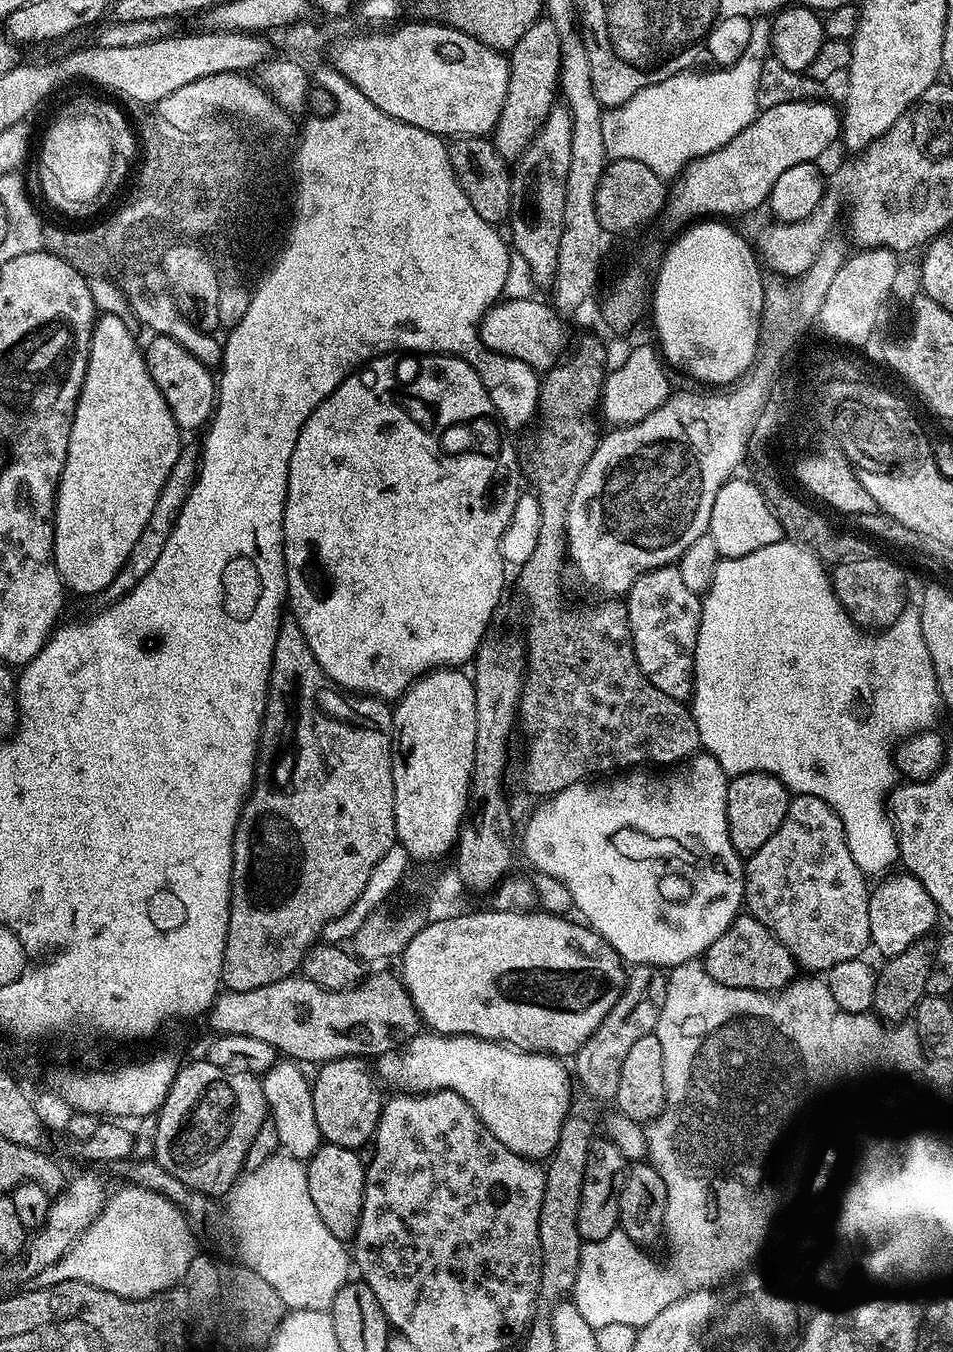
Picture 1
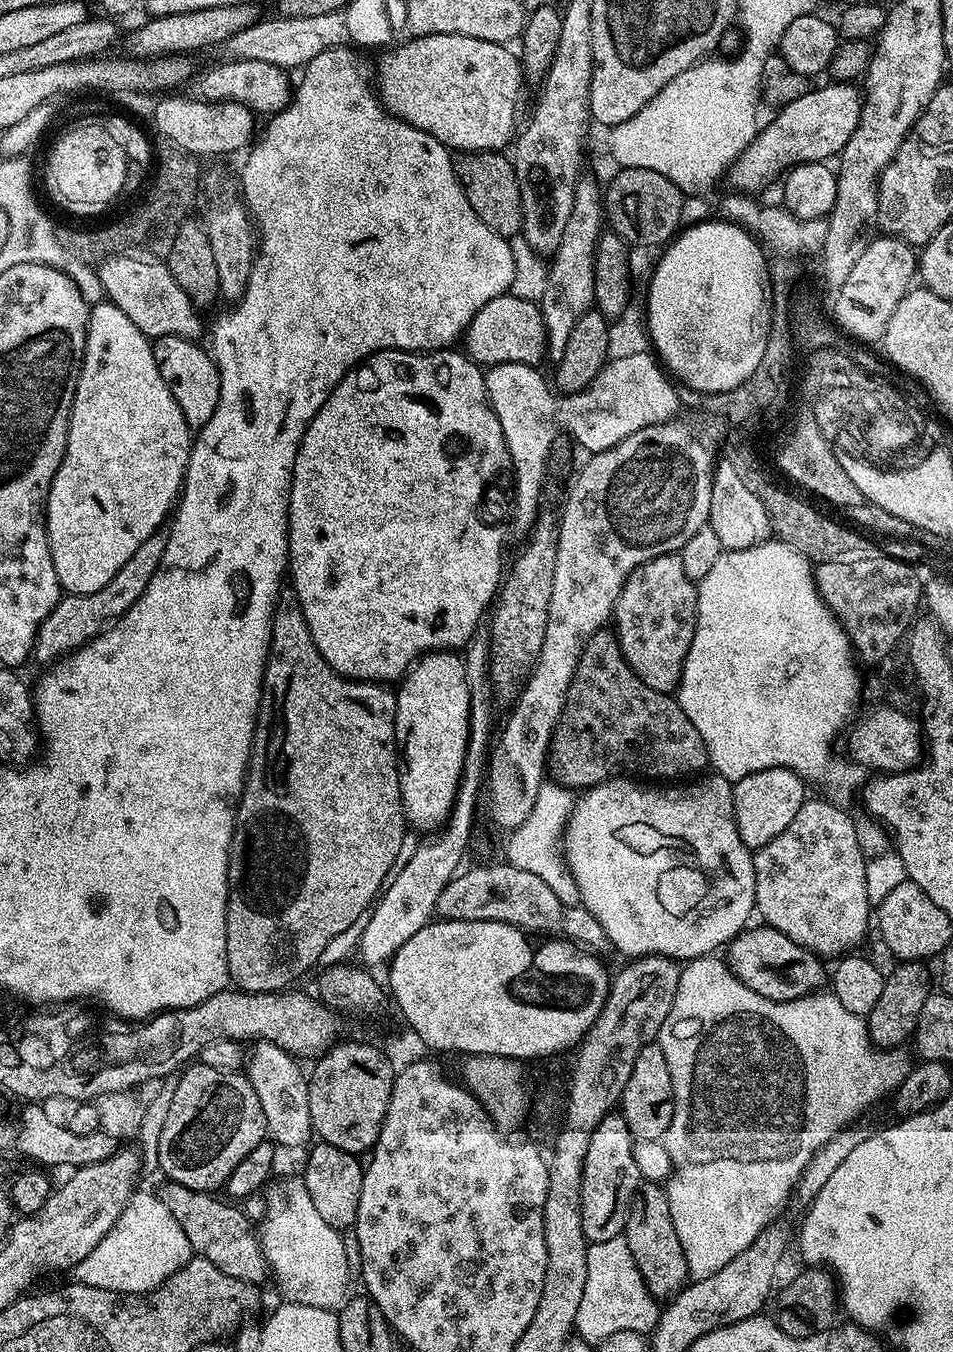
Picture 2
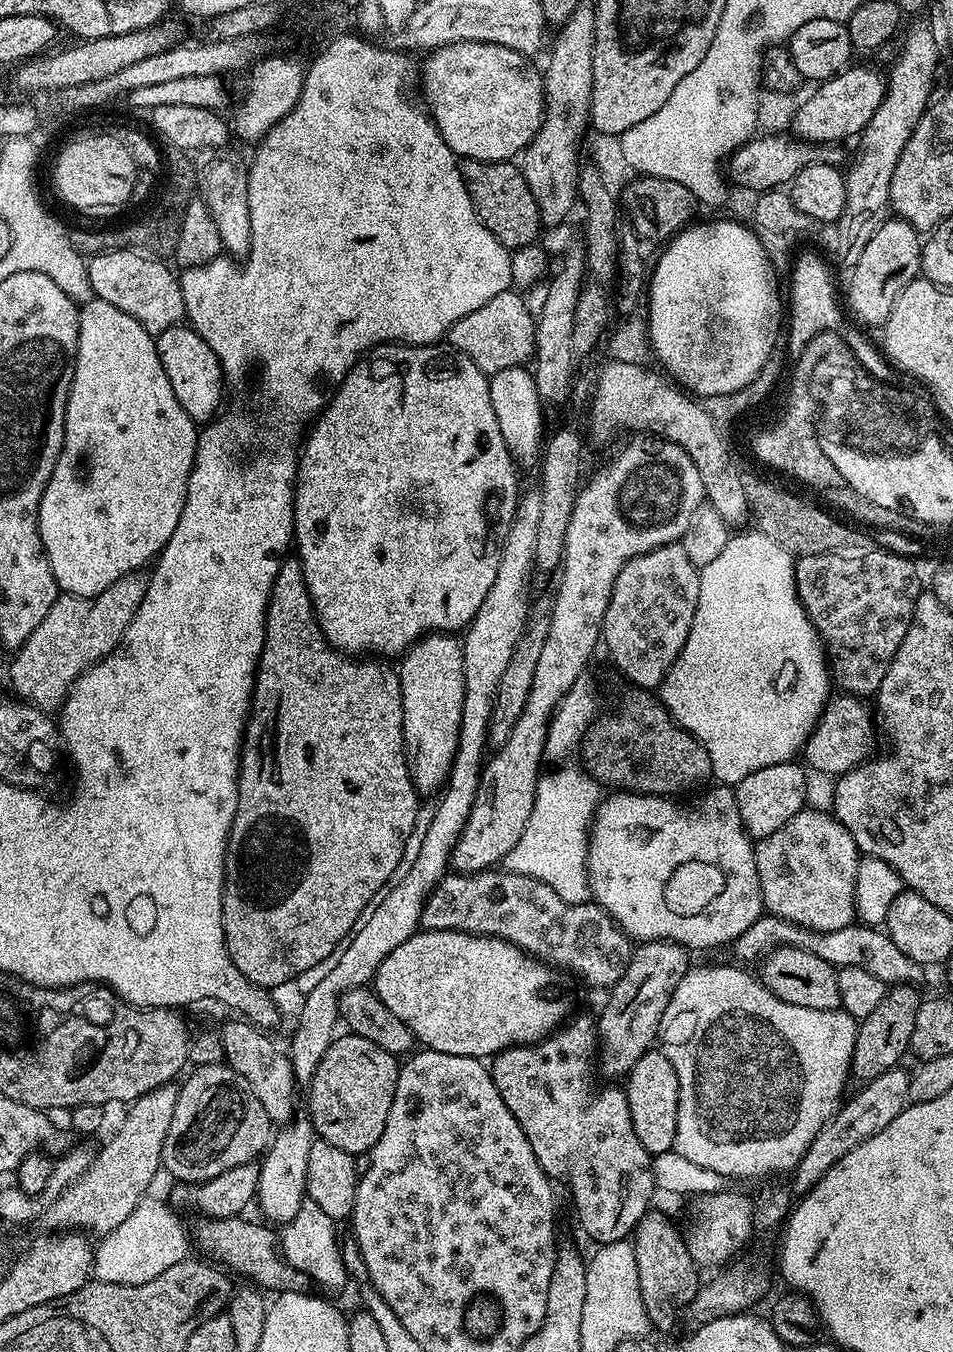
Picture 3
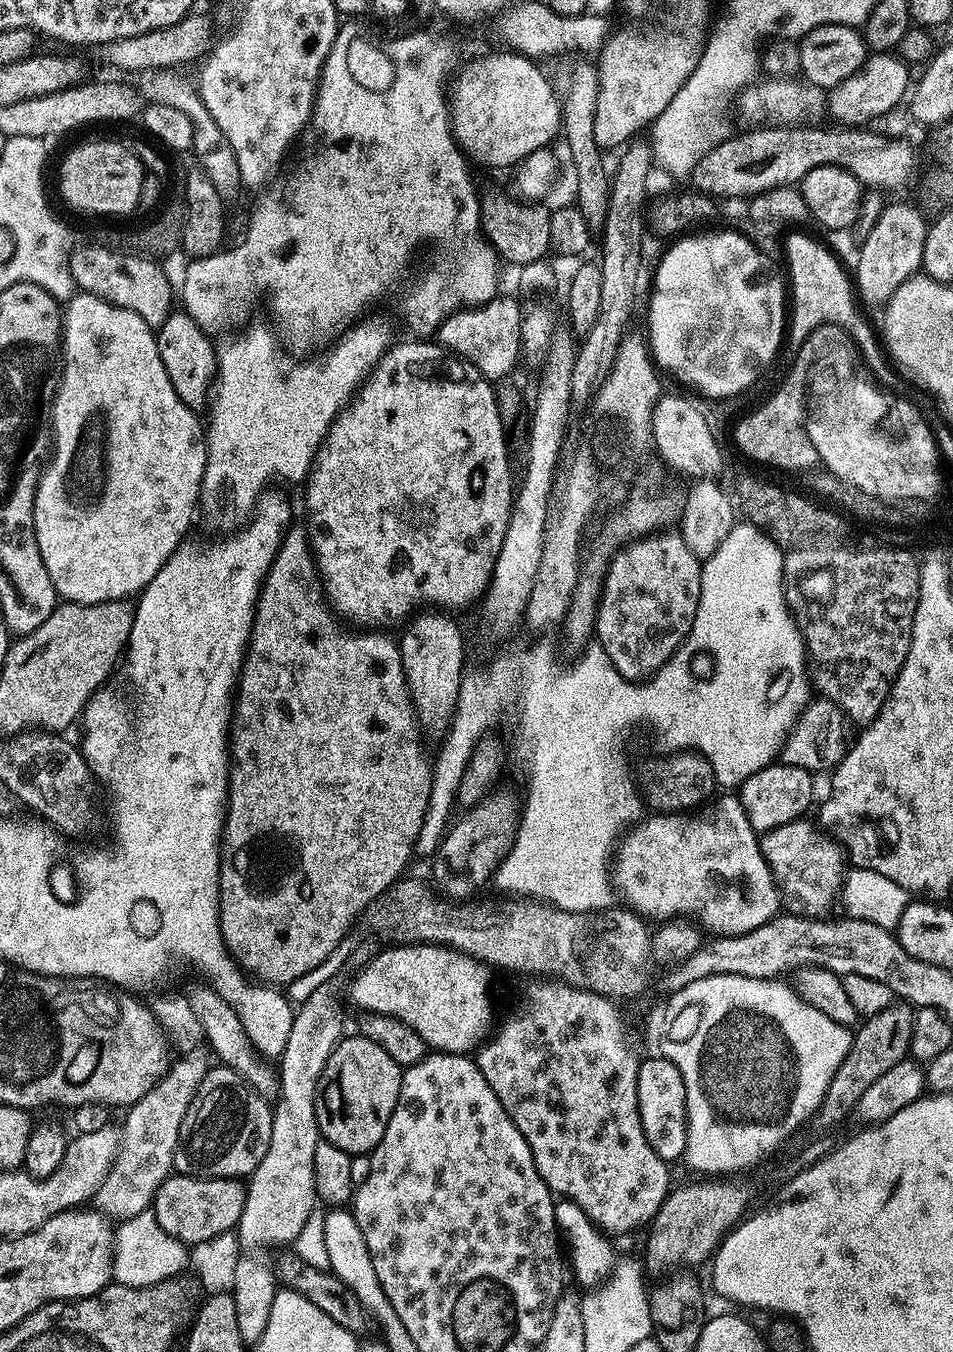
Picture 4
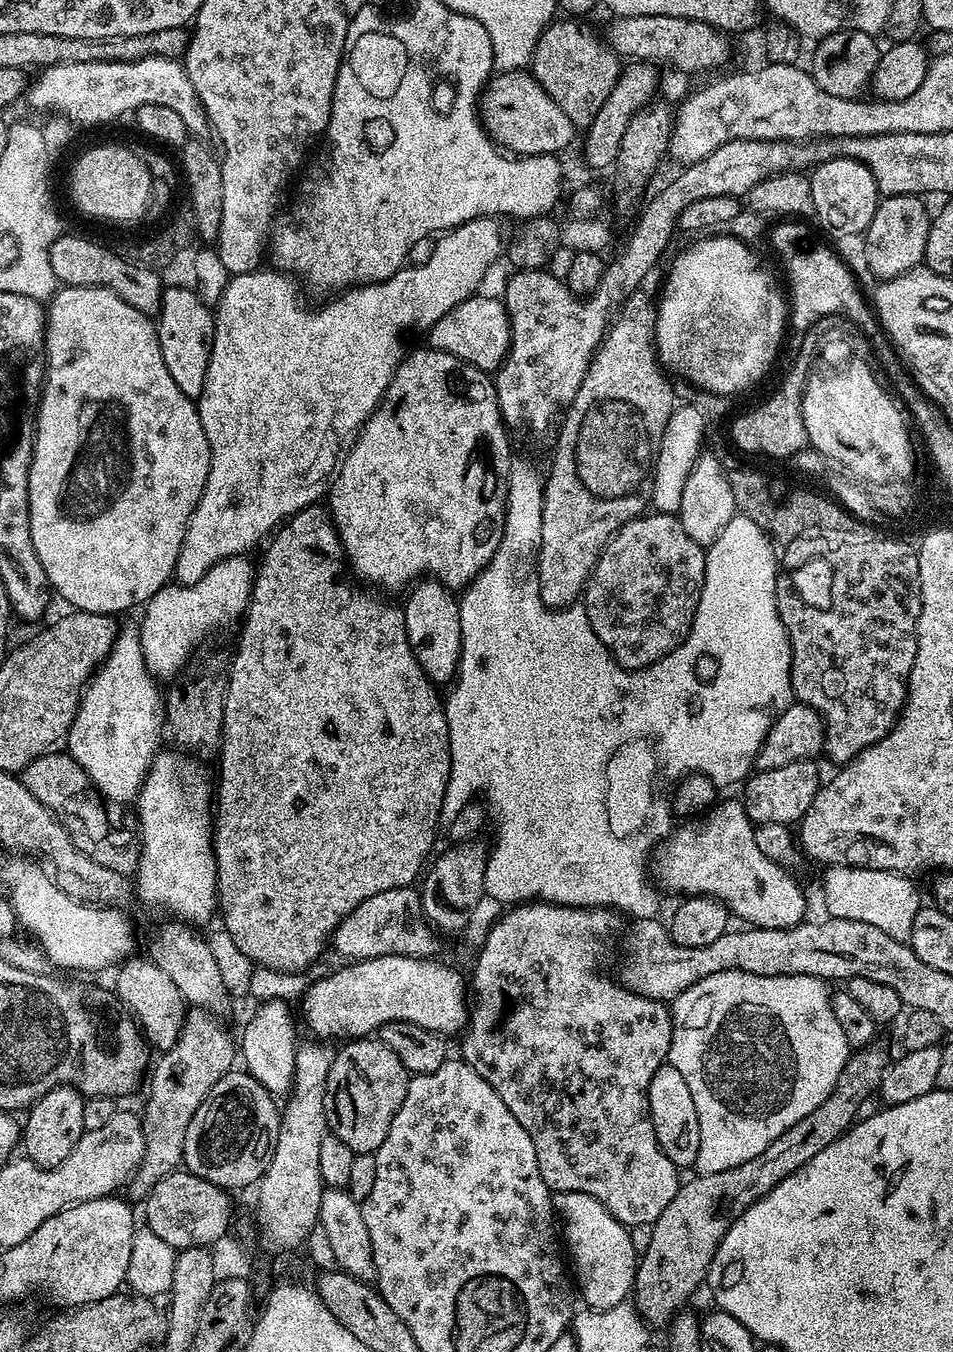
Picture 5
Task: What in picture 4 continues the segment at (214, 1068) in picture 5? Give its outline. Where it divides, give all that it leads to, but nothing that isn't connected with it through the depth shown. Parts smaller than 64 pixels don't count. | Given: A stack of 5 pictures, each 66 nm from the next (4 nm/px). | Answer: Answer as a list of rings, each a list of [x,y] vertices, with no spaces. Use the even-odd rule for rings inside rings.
[[[194,1051],[181,1055],[181,1060],[173,1059],[169,1063],[168,1073],[154,1086],[154,1090],[150,1090],[146,1098],[142,1098],[127,1109],[128,1117],[125,1118],[124,1124],[122,1123],[120,1131],[120,1153],[117,1154],[116,1161],[113,1162],[102,1186],[96,1191],[95,1211],[104,1213],[113,1221],[123,1222],[151,1209],[158,1186],[162,1186],[166,1177],[173,1175],[172,1163],[176,1153],[178,1134],[182,1130],[182,1118],[186,1118],[186,1110],[190,1110],[190,1102],[196,1097],[198,1086],[210,1067],[210,1061],[200,1055],[199,1051]]]

